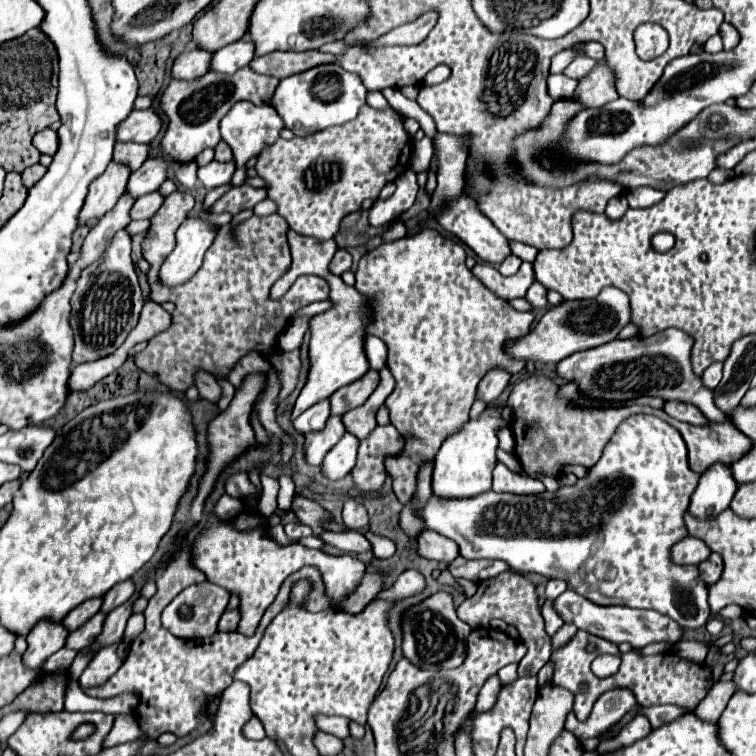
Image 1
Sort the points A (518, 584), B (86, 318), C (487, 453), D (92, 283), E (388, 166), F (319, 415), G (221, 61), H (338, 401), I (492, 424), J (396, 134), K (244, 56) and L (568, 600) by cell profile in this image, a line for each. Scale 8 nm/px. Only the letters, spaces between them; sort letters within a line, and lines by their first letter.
A
B D
C I
E J
F
G K
H
L

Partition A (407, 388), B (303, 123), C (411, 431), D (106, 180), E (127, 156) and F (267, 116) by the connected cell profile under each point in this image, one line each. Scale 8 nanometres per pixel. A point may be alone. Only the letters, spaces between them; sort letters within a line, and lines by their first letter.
A C
B
D
E
F

